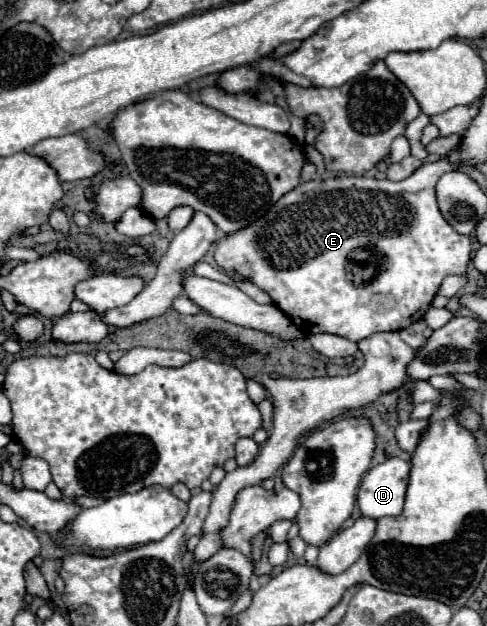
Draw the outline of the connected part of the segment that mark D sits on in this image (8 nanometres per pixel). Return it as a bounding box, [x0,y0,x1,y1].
[358,458,412,520]

